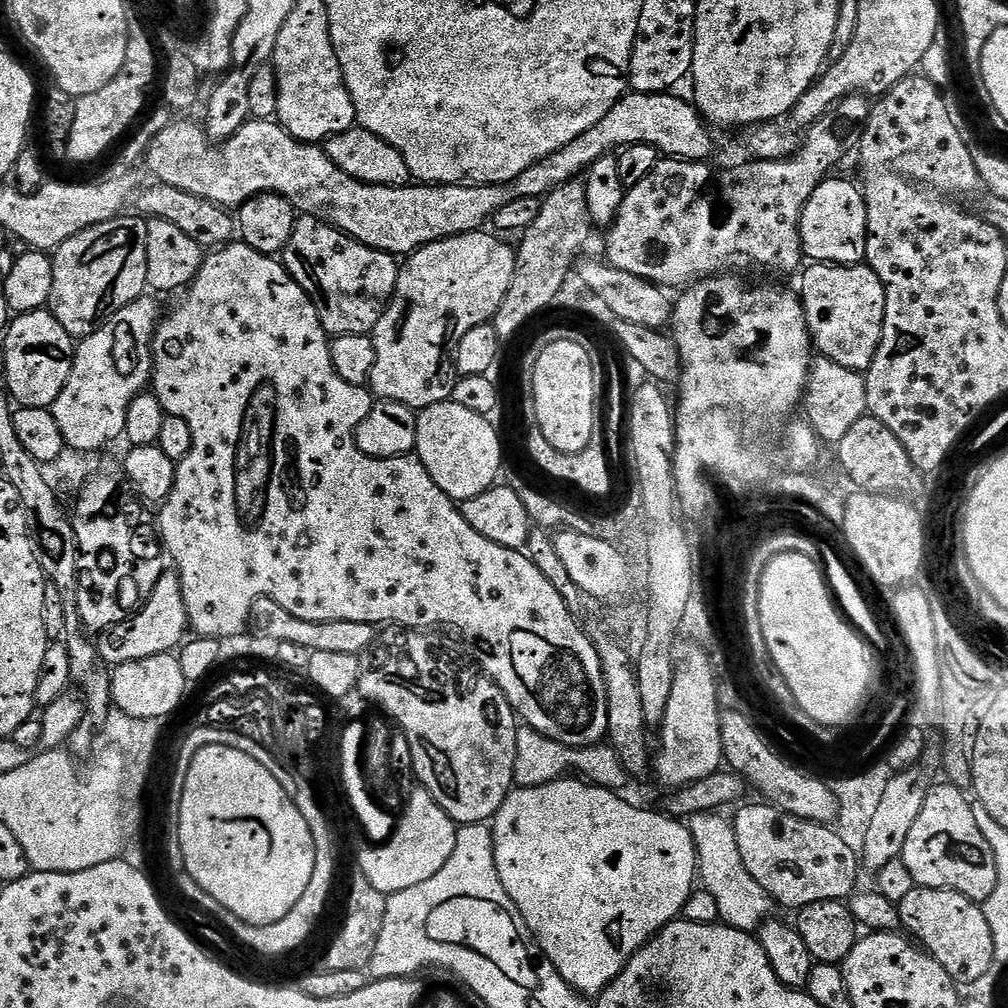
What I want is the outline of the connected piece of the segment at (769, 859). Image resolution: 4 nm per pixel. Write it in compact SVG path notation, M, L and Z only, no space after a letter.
M767 802L759 803L737 807L734 815L738 854L742 854L742 862L746 862L746 870L750 870L754 882L758 882L779 907L781 904L791 910L805 908L814 902L847 901L858 888L857 849L855 852L835 832L835 827L787 815Z

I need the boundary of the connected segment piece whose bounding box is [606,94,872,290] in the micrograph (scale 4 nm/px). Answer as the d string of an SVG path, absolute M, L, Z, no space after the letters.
M857 94L838 101L807 129L799 152L787 160L752 160L720 173L715 172L708 162L657 159L654 170L624 193L616 220L606 232L607 263L658 284L665 290L683 290L698 280L744 268L747 264L757 264L772 272L799 273L806 260L800 241L800 219L806 202L810 202L810 194L814 194L819 184L829 179L831 172L828 171L838 167L847 158L848 152L855 153L859 149L860 140L864 137L864 124L871 113L872 104L867 95Z

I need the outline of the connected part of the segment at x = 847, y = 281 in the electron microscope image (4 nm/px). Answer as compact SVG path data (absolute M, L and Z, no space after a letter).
M812 262L800 278L798 295L804 303L804 317L815 351L847 370L867 373L874 354L878 354L886 318L886 290L876 271L867 266Z

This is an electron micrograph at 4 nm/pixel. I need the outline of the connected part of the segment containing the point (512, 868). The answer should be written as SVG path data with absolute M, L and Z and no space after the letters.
M561 778L533 788L513 787L490 821L494 842L494 862L498 866L498 878L502 878L502 886L506 886L506 894L510 894L514 906L522 914L526 926L540 945L544 959L551 962L554 970L562 974L562 978L573 990L585 998L596 998L606 990L608 984L614 982L614 978L618 978L618 974L628 965L628 959L647 940L658 935L666 925L681 915L683 907L686 906L687 900L691 898L698 884L696 847L692 841L692 835L679 819L660 810L647 812L644 808L635 808L634 805L627 804L620 794L611 788L601 788L598 784L585 782L580 778L568 779Z

